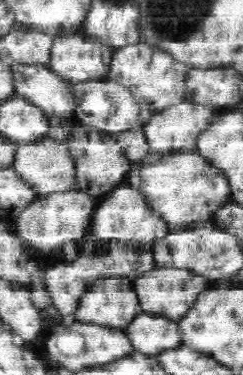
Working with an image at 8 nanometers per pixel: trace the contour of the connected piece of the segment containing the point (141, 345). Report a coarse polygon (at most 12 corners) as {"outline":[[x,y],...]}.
{"outline":[[141,312],[126,327],[134,349],[158,355],[182,343],[178,322]]}

